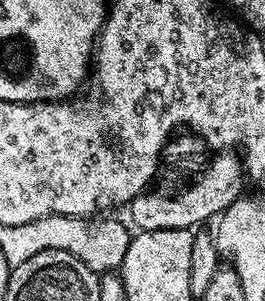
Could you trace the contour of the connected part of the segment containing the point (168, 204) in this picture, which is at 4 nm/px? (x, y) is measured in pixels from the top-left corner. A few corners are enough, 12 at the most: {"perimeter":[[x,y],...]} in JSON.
{"perimeter":[[220,150],[181,192],[145,190],[141,232],[196,230],[245,195],[243,159]]}

